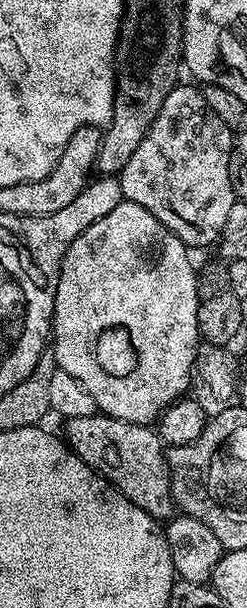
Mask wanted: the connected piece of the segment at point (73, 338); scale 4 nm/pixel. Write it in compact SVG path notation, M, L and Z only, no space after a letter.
M122 201L109 211L97 223L93 223L69 247L69 251L63 256L63 268L59 270L59 282L55 288L55 315L53 318L53 352L58 368L69 371L89 395L93 395L93 403L97 403L99 412L107 413L110 417L125 419L129 423L138 425L151 425L158 422L159 417L167 410L167 406L178 401L191 388L191 368L195 366L195 356L201 344L199 336L199 324L197 323L197 311L199 310L199 296L197 295L196 262L191 262L189 246L177 235L170 233L166 227L145 207L141 207L132 201Z

